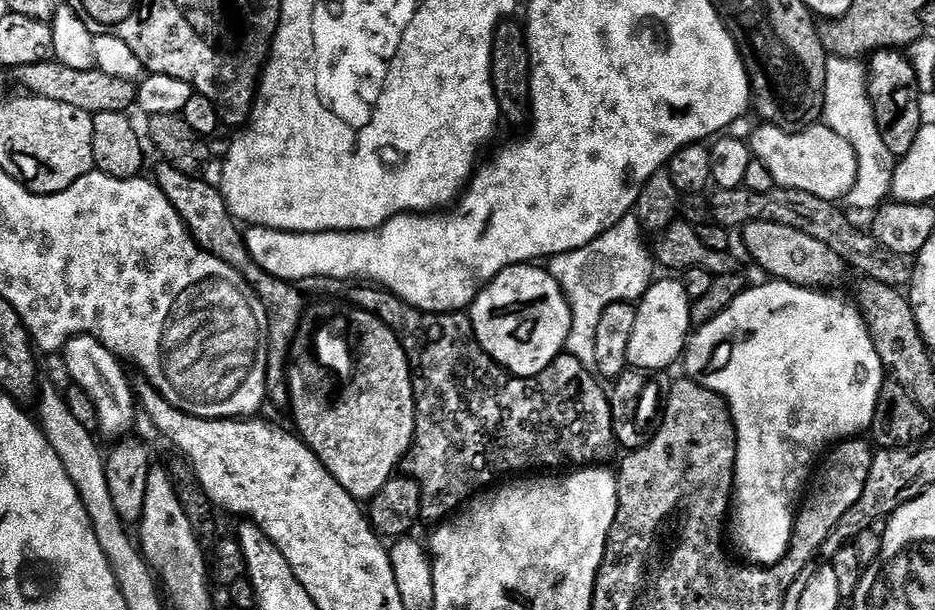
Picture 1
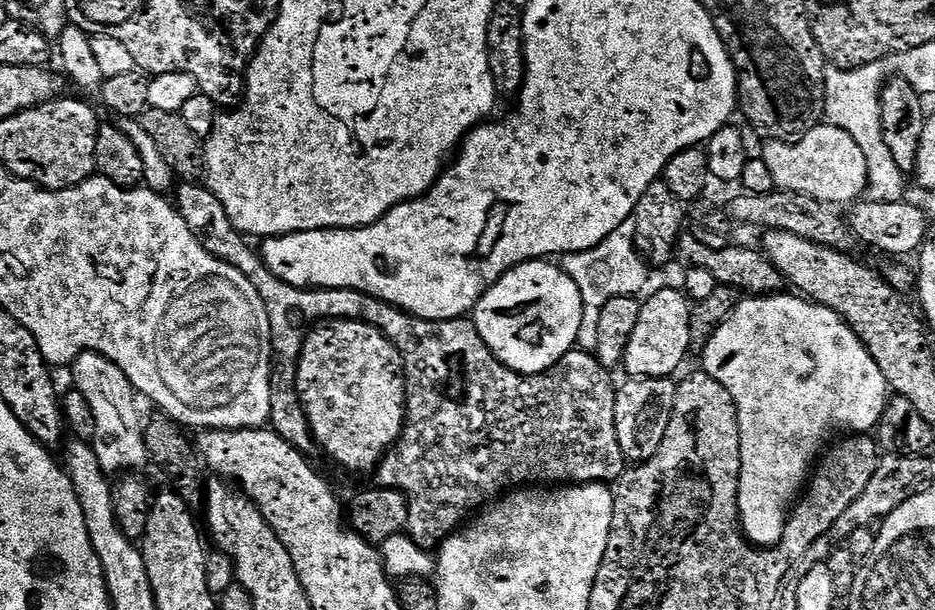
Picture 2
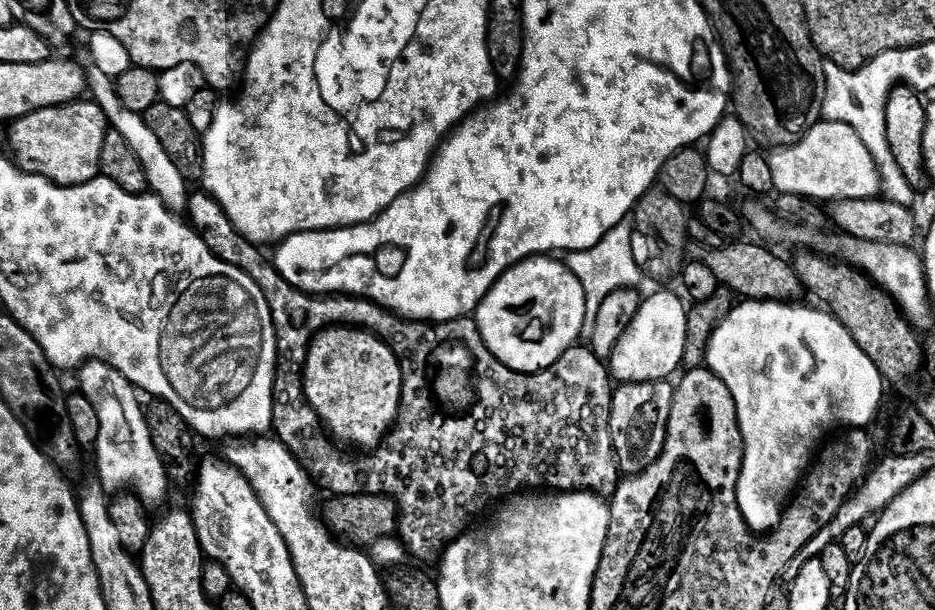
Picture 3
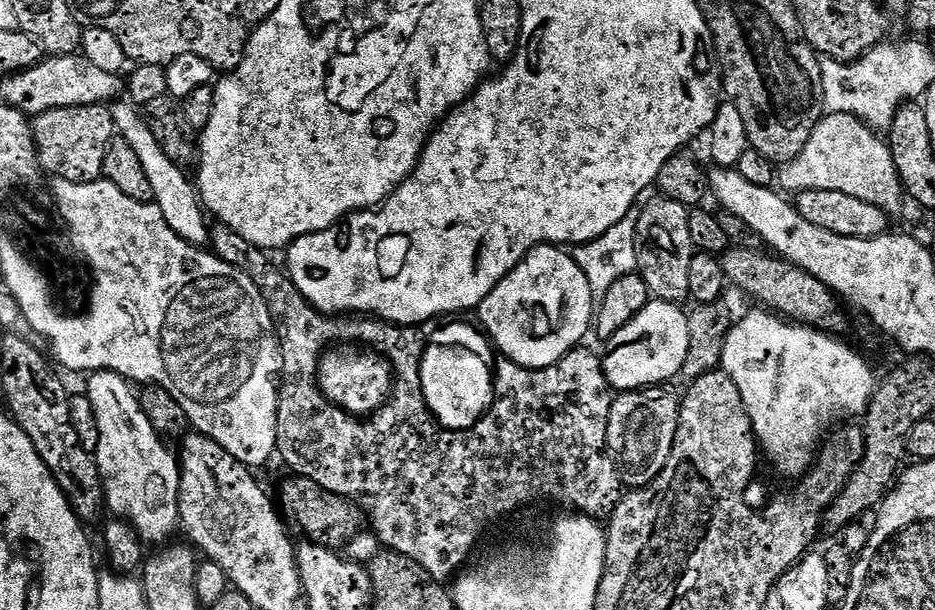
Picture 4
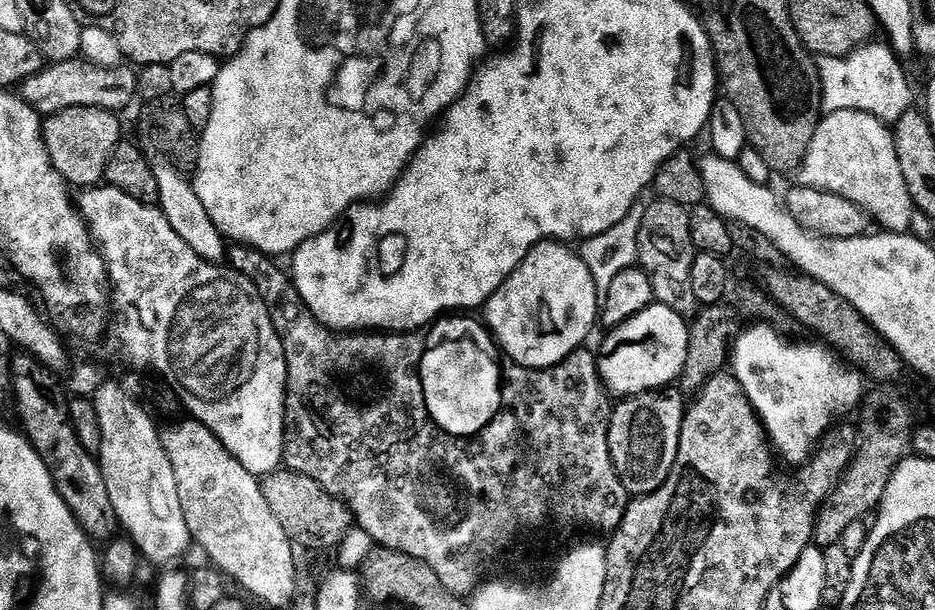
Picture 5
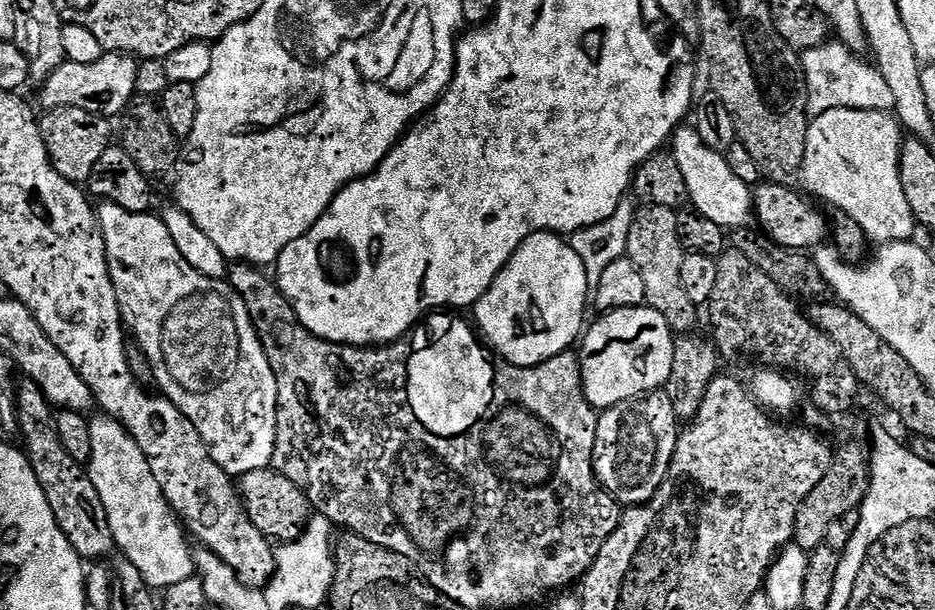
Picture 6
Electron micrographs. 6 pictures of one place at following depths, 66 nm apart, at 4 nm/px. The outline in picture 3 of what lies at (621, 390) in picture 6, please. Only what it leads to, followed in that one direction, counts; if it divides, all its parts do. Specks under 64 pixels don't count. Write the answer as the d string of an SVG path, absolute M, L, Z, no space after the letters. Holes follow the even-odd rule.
M656 292L649 300L645 299L632 323L623 329L624 337L612 352L611 375L626 384L668 380L672 375L675 377L684 363L688 311L686 304L672 292Z

